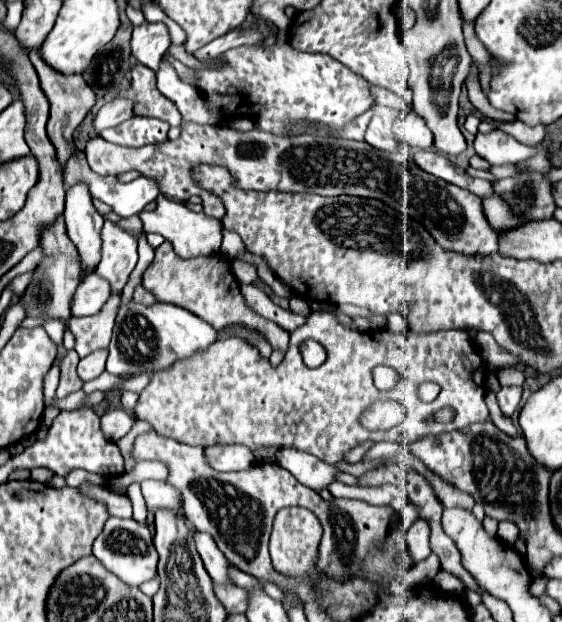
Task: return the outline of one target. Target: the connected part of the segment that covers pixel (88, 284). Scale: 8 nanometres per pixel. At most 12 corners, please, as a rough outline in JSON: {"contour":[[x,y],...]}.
{"contour":[[89,274],[75,290],[71,316],[97,314],[107,280]]}

